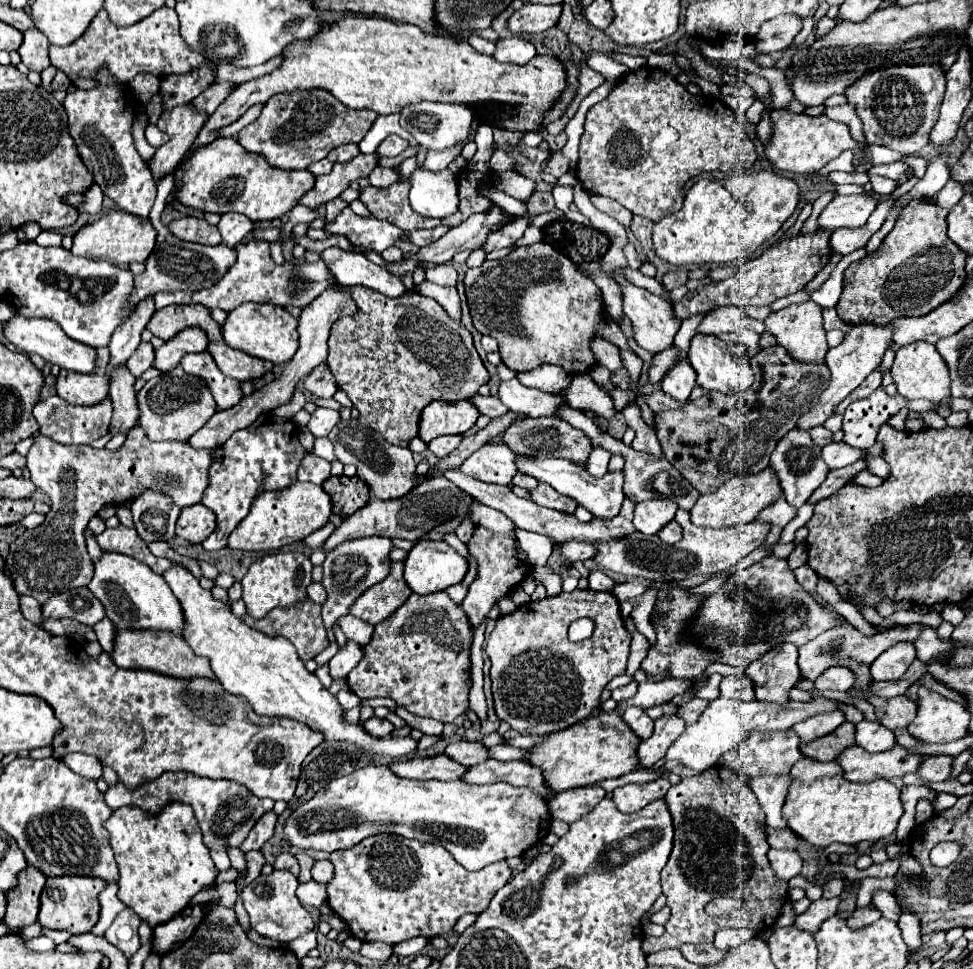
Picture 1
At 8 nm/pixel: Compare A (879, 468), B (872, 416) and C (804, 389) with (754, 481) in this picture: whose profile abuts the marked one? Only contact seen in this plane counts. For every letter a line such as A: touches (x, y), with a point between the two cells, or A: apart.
A: apart
B: apart
C: touches (734, 476)

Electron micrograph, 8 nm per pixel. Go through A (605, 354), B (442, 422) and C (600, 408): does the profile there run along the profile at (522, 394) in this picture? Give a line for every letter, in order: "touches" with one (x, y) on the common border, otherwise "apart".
A: apart
B: apart
C: touches (561, 397)

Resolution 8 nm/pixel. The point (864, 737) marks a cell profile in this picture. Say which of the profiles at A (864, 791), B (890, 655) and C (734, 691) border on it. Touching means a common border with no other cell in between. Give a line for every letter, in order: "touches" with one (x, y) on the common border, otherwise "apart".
A: apart
B: apart
C: apart

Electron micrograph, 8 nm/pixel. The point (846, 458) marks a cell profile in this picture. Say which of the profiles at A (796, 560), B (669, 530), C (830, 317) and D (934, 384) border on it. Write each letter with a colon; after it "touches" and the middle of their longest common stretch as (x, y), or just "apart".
A: apart
B: apart
C: apart
D: apart

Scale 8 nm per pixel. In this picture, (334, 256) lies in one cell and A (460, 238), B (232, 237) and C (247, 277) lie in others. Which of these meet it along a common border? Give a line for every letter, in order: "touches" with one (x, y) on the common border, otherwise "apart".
A: touches (391, 272)
B: apart
C: touches (327, 267)

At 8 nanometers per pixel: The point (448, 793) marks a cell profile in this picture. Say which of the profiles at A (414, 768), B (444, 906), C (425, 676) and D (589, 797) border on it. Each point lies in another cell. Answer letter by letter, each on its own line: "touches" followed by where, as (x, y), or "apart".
A: touches (421, 779)
B: touches (423, 841)
C: apart
D: touches (549, 811)

